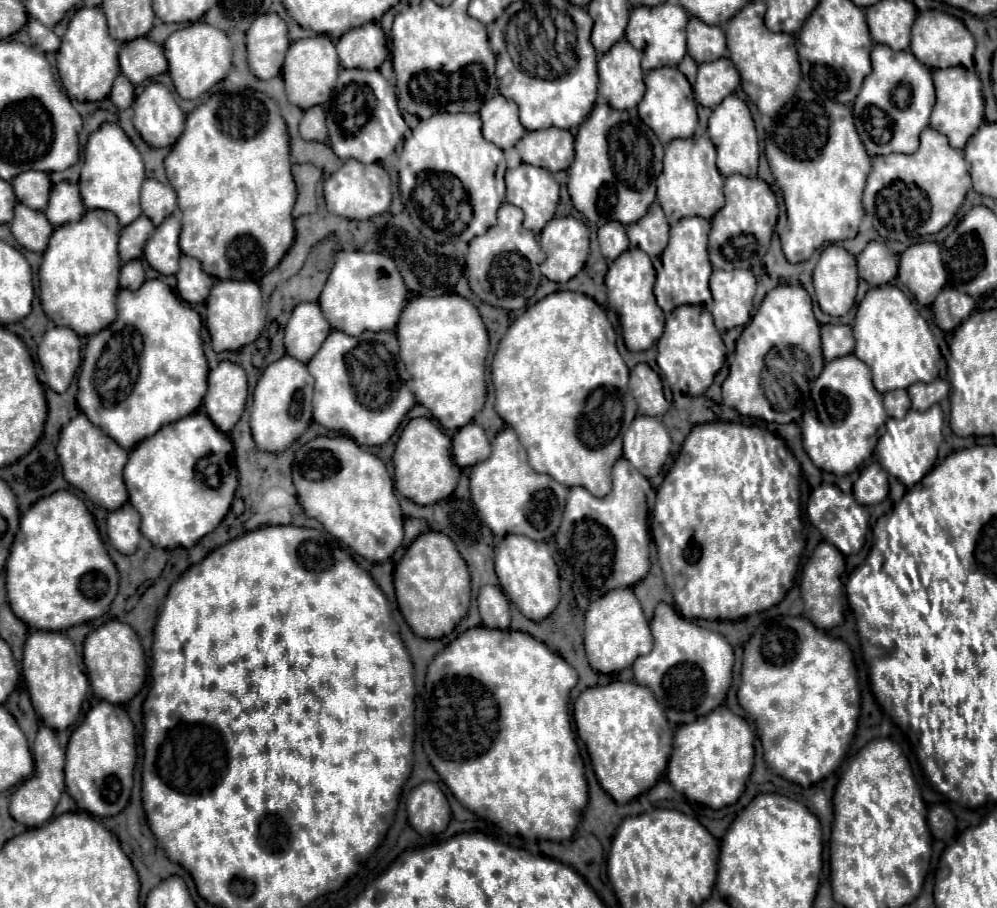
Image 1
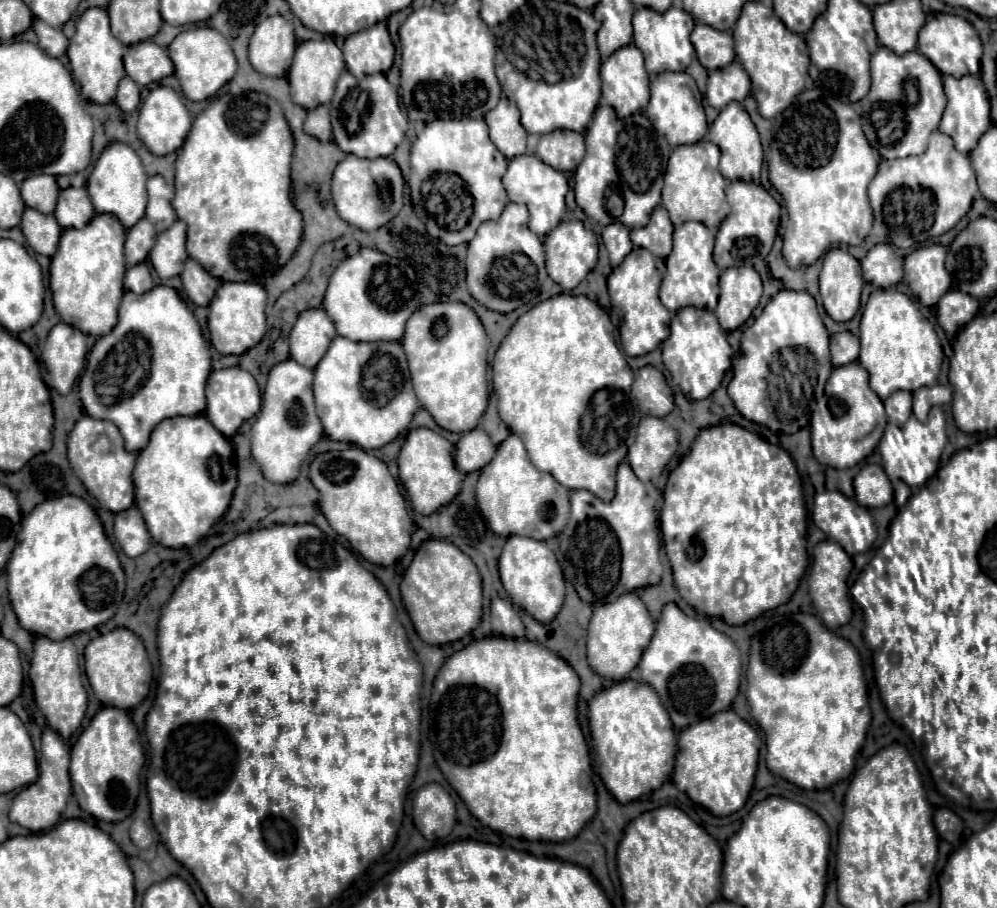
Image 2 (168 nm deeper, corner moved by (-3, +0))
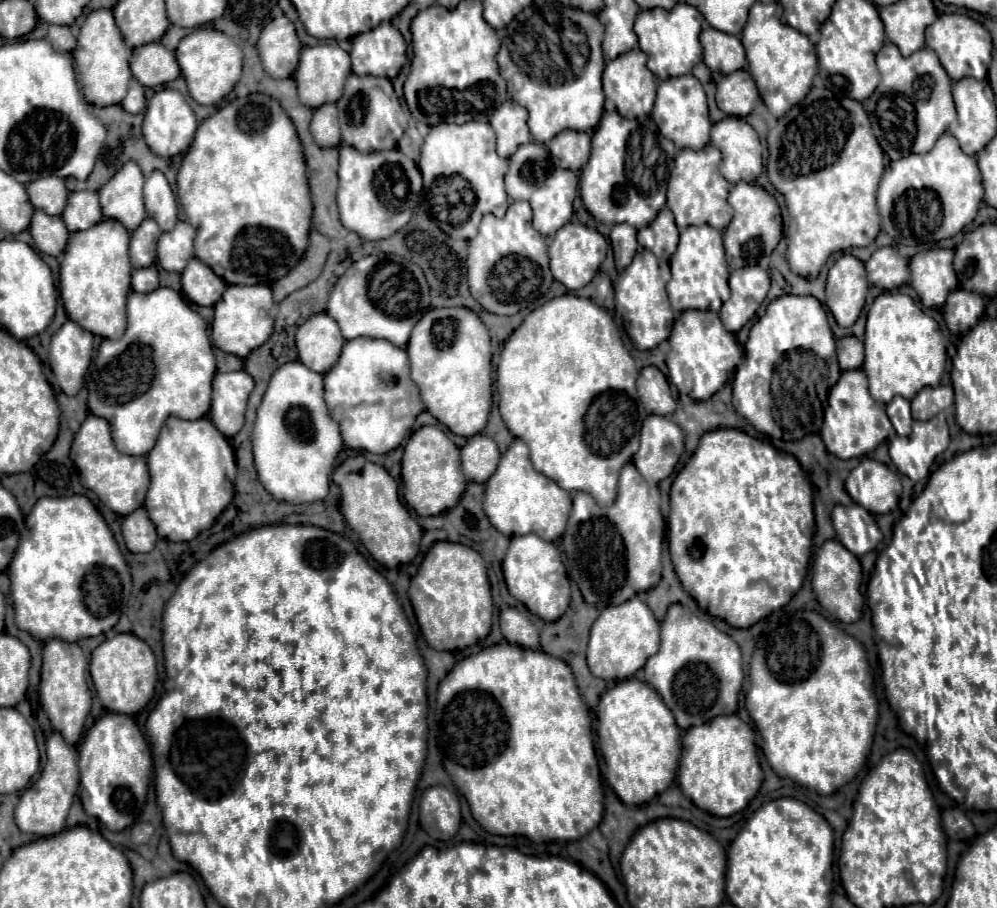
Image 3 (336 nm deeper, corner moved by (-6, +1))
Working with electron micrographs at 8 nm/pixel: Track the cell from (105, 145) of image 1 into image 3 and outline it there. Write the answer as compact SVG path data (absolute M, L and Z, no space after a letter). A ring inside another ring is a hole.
M125 163L109 183L99 189L99 203L103 217L121 221L129 231L137 229L145 219L143 207L143 183L145 177L137 163Z

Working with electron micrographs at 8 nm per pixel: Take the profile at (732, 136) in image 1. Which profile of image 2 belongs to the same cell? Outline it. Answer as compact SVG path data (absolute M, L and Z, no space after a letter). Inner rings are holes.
M730 102L730 106L726 106L726 110L720 110L718 118L710 126L708 138L722 152L720 170L722 170L724 178L760 184L760 168L762 168L762 158L764 158L762 144L760 144L760 136L758 136L756 126L752 124L746 108L740 102Z

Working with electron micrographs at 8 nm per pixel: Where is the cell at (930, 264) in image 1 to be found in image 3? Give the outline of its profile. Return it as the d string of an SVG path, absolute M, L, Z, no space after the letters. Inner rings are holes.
M931 249L909 261L911 287L925 307L943 307L945 297L957 289L953 273L953 249Z

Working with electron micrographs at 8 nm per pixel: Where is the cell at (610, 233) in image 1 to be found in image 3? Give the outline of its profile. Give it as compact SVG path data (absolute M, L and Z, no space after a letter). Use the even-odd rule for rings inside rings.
M619 223L619 225L613 225L611 229L611 247L613 247L613 255L615 255L615 265L617 265L617 271L625 269L635 251L637 251L637 229L631 227L631 225L625 225L625 223Z

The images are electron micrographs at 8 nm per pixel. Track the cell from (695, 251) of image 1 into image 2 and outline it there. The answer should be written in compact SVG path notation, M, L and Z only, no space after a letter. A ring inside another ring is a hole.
M686 222L674 230L674 250L666 258L668 280L674 282L668 284L668 296L672 298L670 302L674 302L670 310L680 310L686 306L710 308L710 310L716 308L720 268L712 260L714 236L716 236L716 228L702 226L702 222Z

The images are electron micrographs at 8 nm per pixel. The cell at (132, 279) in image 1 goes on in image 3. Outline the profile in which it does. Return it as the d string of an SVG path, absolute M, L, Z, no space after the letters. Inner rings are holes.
M155 267L135 269L131 285L133 285L133 291L137 293L151 293L153 289L159 287L159 271Z

